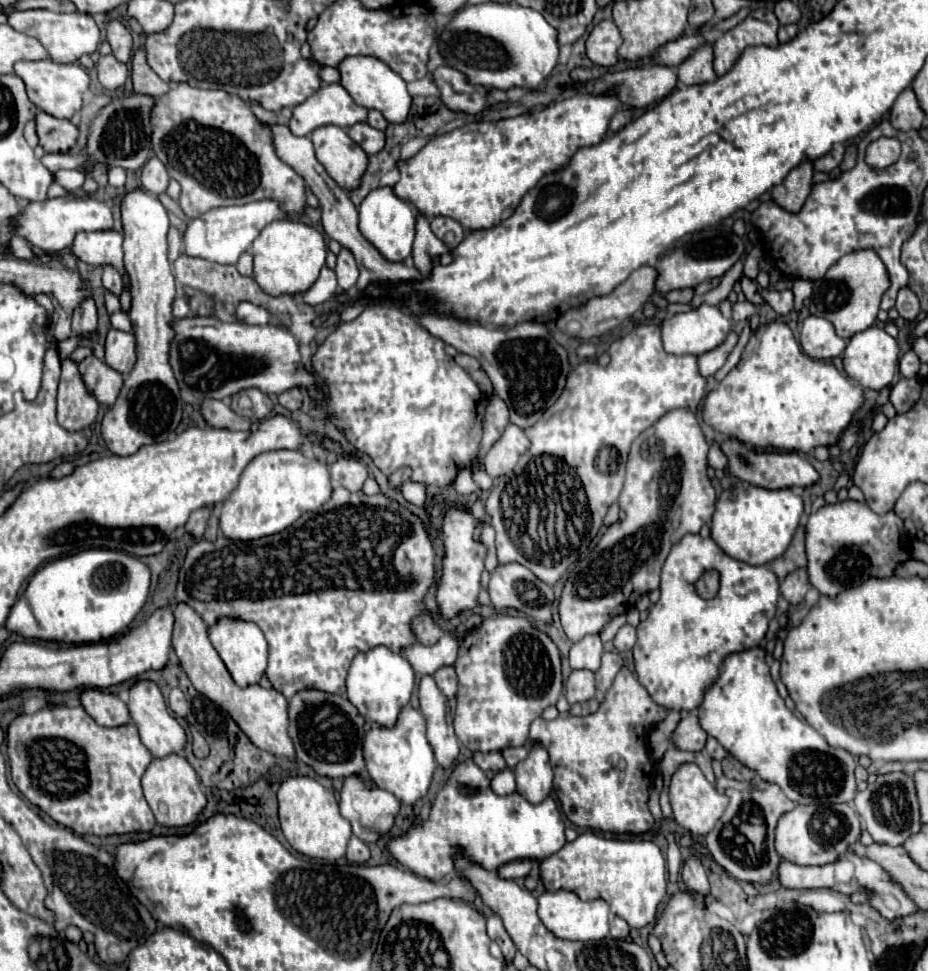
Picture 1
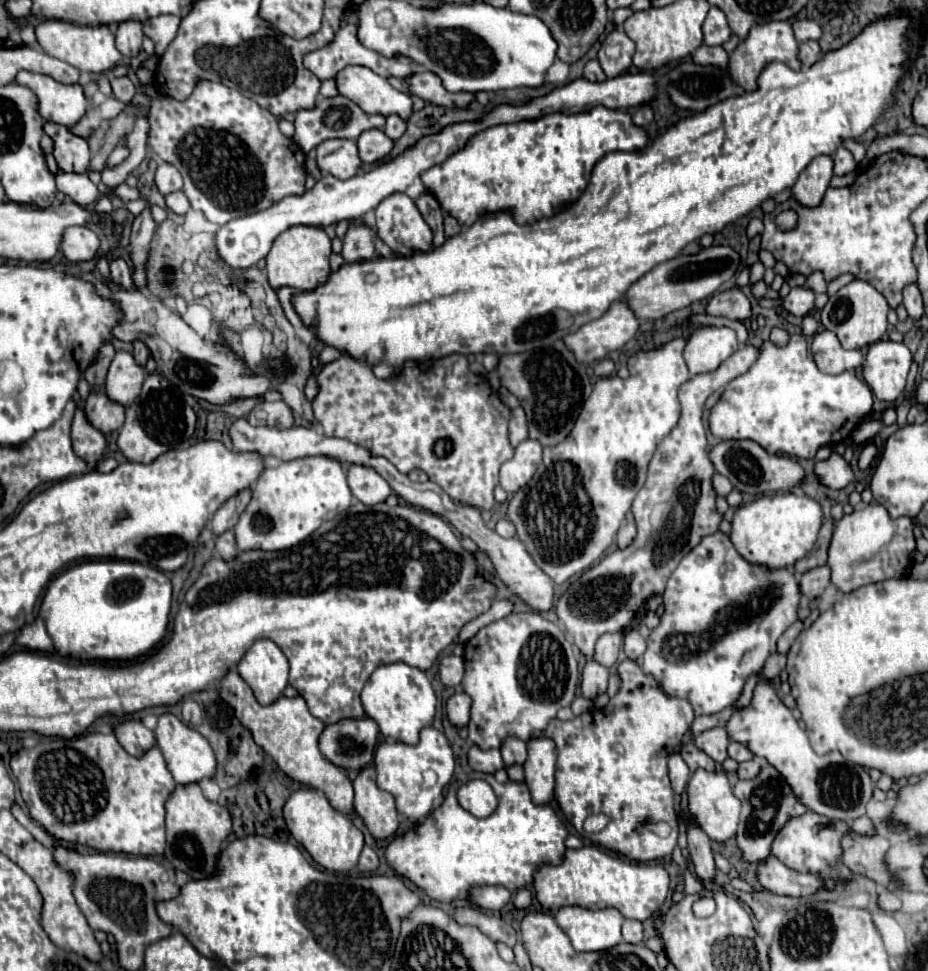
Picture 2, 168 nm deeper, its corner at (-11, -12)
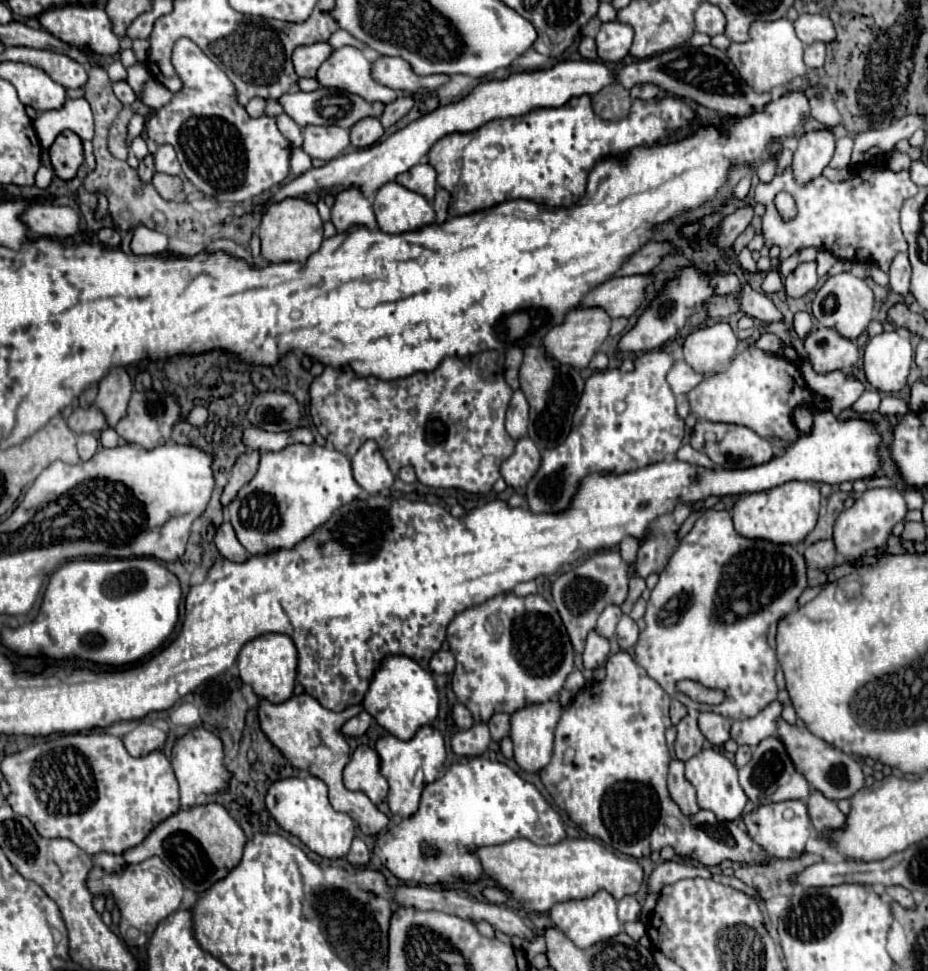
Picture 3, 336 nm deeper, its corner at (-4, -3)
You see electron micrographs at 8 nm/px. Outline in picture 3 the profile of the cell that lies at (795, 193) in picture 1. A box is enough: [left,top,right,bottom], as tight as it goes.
[793,129,835,185]

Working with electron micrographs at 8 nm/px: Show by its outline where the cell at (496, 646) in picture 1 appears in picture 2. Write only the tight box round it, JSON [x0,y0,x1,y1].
[464,612,578,748]

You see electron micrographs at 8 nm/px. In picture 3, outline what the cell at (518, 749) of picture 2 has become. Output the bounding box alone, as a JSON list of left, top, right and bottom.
[489,713,509,741]

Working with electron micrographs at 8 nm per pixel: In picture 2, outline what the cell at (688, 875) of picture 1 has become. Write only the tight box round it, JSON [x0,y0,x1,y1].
[688,826,716,884]

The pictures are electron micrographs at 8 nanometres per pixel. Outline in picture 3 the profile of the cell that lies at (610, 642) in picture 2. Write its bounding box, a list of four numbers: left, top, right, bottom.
[595,605,623,639]

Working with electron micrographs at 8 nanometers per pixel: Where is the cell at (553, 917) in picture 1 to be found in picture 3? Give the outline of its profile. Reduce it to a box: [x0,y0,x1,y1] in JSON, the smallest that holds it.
[549,891,623,949]

